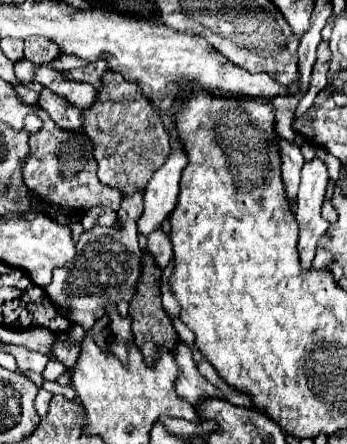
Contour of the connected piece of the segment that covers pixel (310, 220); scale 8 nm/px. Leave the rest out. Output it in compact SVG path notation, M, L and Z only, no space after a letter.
M314 157L312 161L306 161L302 167L302 179L298 187L296 197L296 223L300 227L300 239L298 239L298 253L302 261L302 269L310 269L316 245L320 237L328 231L328 223L320 217L320 207L324 201L328 185L328 167L322 159Z

